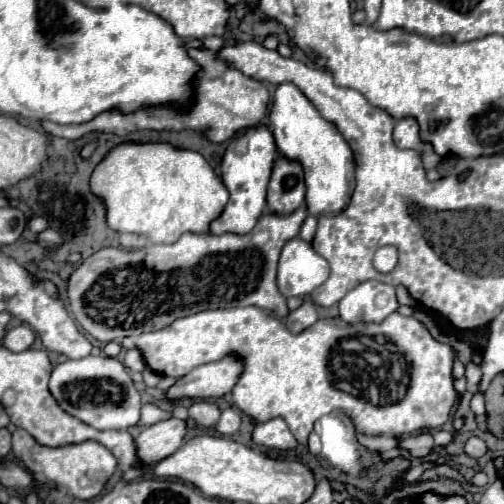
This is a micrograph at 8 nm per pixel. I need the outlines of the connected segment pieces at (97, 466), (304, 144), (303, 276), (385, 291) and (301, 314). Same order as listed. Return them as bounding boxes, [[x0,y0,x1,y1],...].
[[13,429,117,499],[269,83,355,217],[277,237,329,297],[339,281,397,323],[285,299,319,333]]

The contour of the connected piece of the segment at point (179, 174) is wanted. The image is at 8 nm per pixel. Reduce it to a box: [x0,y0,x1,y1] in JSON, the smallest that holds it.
[91,143,229,243]

